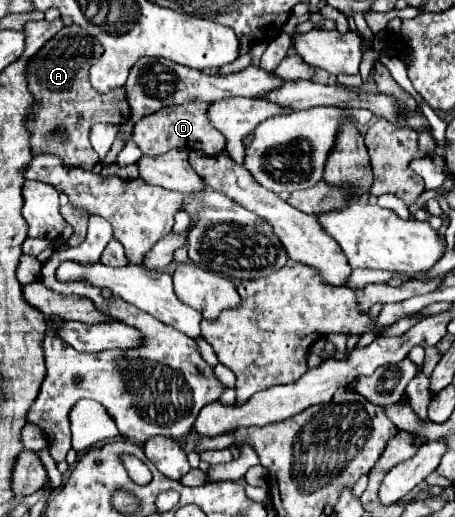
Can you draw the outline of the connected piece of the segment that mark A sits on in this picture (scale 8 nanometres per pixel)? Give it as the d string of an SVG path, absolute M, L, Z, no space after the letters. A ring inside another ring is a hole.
M73 23L69 27L63 27L31 59L25 77L29 81L29 91L35 97L35 103L31 107L31 115L27 121L27 127L31 131L33 155L53 153L53 155L59 155L71 167L93 169L100 158L95 151L91 151L89 129L95 123L123 125L129 121L131 109L125 97L125 87L115 89L111 93L99 93L89 83L89 69L101 55L103 55L103 45L99 45L95 37L91 37L85 29L79 29L79 25ZM57 129L67 131L65 143L49 141L51 133L55 133Z

